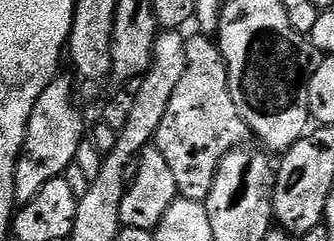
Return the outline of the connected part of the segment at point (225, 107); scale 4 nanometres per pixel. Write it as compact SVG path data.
M188 35L185 46L185 75L169 100L169 110L157 126L153 146L161 150L177 182L179 196L185 200L206 201L213 190L219 164L230 152L248 143L249 129L245 118L233 102L227 81L227 64L219 54L218 43L210 36Z

